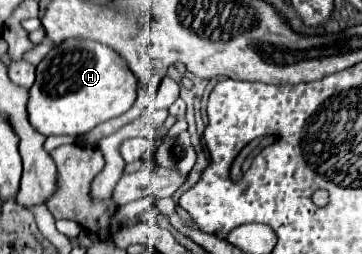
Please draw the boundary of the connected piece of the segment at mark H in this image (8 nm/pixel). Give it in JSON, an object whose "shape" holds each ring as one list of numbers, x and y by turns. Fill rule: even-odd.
{"shape":[[69,38,55,46,37,66,37,80,29,90,29,122,45,136,81,136,97,124,125,114,137,92,137,78,121,54,105,44]]}

